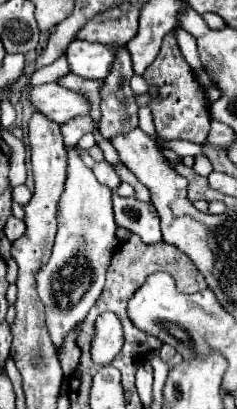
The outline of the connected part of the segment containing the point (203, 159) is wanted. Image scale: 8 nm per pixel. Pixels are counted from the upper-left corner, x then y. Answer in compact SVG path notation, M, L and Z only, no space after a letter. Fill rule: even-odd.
M203 154L195 157L193 168L198 175L204 177L213 171L210 160Z

